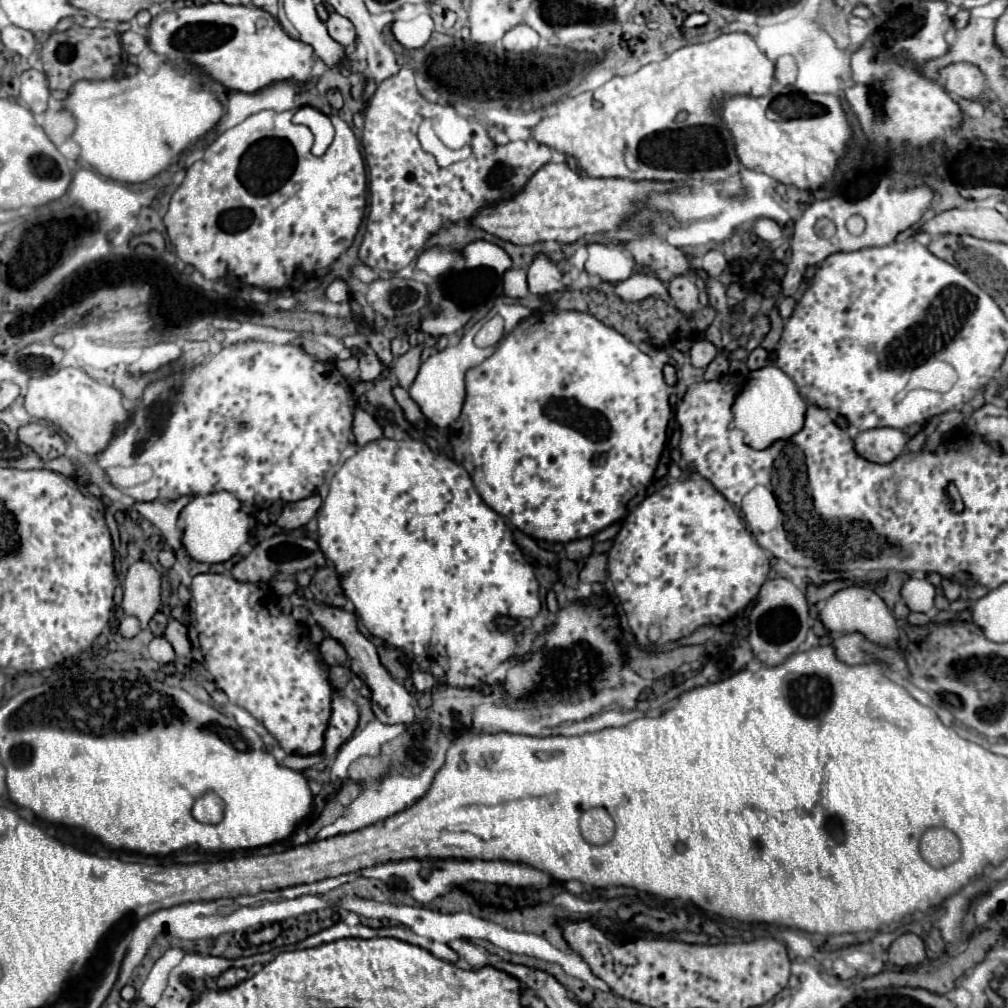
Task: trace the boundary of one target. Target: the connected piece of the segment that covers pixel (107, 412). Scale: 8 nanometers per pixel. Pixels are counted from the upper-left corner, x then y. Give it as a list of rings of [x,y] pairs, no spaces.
[[[64,367],[54,375],[30,379],[28,391],[24,395],[24,407],[30,417],[58,425],[76,441],[76,447],[86,455],[96,455],[98,451],[102,451],[114,431],[124,427],[128,421],[128,413],[122,407],[120,391],[112,385],[94,381],[82,369],[74,367]]]

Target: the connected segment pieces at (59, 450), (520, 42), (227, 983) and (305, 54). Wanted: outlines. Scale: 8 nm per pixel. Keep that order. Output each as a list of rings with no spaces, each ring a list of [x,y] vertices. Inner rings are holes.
[[[28,423],[18,429],[18,439],[28,447],[34,447],[42,459],[54,459],[66,451],[66,441],[52,427],[44,423]]]
[[[516,25],[502,37],[502,47],[508,53],[528,53],[538,45],[538,33],[528,25]]]
[[[230,967],[216,979],[216,983],[218,987],[232,987],[234,983],[240,983],[246,977],[248,977],[248,971],[244,967]]]
[[[220,1],[220,3],[206,3],[200,7],[196,5],[182,7],[178,11],[166,11],[154,17],[148,31],[150,31],[148,41],[150,41],[152,51],[166,55],[170,61],[176,61],[176,59],[192,61],[204,67],[212,75],[212,79],[220,81],[224,87],[242,91],[242,93],[256,93],[278,81],[294,81],[294,83],[304,85],[308,83],[314,61],[316,61],[314,49],[308,43],[292,39],[282,29],[276,17],[252,5],[226,5]]]

